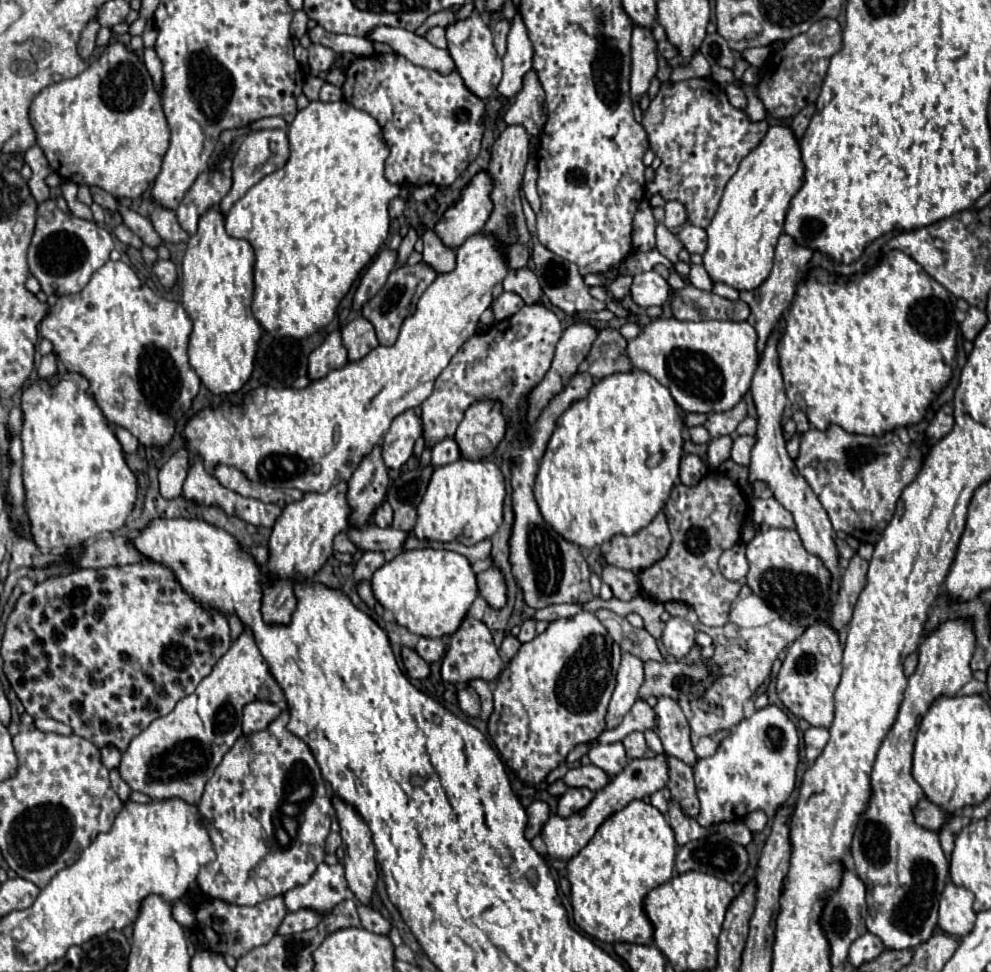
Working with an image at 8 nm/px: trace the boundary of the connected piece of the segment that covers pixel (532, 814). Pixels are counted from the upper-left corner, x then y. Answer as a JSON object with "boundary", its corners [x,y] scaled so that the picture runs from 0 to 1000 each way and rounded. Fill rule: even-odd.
{"boundary":[[[538,825],[534,831],[532,831],[532,840],[534,840],[534,848],[532,848],[532,864],[538,864],[550,850],[550,846],[554,844],[554,829],[550,825]]]}

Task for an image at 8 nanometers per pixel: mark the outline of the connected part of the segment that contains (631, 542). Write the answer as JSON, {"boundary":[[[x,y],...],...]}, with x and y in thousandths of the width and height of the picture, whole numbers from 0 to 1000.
{"boundary":[[[665,527],[655,541],[645,545],[639,551],[619,551],[608,572],[613,580],[619,580],[629,586],[645,588],[649,584],[655,584],[663,576],[667,576],[673,570],[673,564],[677,560],[677,549],[673,543],[671,527]]]}

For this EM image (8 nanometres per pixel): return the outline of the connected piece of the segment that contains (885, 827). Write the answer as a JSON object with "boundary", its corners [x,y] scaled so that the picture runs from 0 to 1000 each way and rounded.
{"boundary":[[[958,638],[931,658],[927,683],[917,698],[905,741],[895,753],[881,786],[879,823],[863,852],[859,879],[863,897],[875,912],[875,957],[887,963],[895,977],[925,975],[941,963],[946,953],[946,932],[958,901],[958,887],[950,874],[946,856],[923,846],[923,829],[933,817],[919,796],[921,767],[927,743],[941,720],[956,712],[968,712],[982,700],[978,687],[982,669],[984,654],[980,642],[972,638]]]}

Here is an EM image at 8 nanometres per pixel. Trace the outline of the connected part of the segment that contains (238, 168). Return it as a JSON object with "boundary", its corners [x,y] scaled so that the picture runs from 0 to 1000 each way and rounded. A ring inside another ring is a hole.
{"boundary":[[[257,134],[251,140],[247,140],[247,144],[241,148],[241,152],[239,152],[239,156],[235,160],[235,193],[221,210],[223,220],[229,220],[233,216],[233,212],[253,191],[257,191],[263,183],[267,183],[269,179],[286,173],[290,163],[292,163],[292,144],[290,144],[290,136],[288,134]]]}

